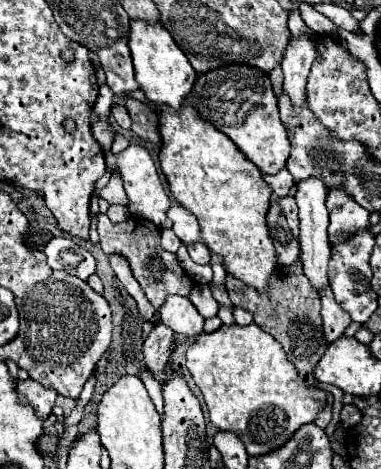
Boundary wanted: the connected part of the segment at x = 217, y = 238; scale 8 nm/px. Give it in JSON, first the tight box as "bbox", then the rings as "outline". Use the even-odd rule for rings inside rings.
{"bbox":[159,92,277,290],"outline":[[[193,92],[185,98],[181,110],[159,112],[159,134],[159,162],[169,190],[181,206],[197,216],[207,248],[223,256],[223,266],[229,274],[257,290],[265,290],[277,258],[265,224],[273,192],[263,182],[263,172],[243,156],[231,138],[211,126],[211,122],[201,120],[193,106]]]}

